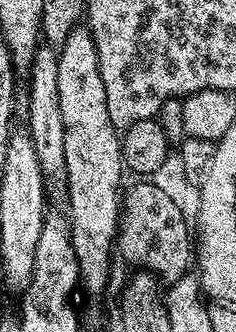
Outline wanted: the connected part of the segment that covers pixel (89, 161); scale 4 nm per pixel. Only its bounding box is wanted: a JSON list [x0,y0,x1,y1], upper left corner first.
[56,25,124,296]

